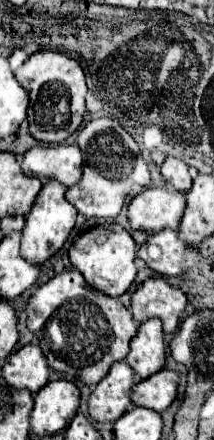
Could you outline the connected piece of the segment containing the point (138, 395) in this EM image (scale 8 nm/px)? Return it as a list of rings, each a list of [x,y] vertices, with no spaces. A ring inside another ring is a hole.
[[[161,369],[153,377],[137,383],[133,387],[131,399],[139,407],[153,409],[157,413],[163,413],[177,397],[179,387],[179,371],[173,369]]]

